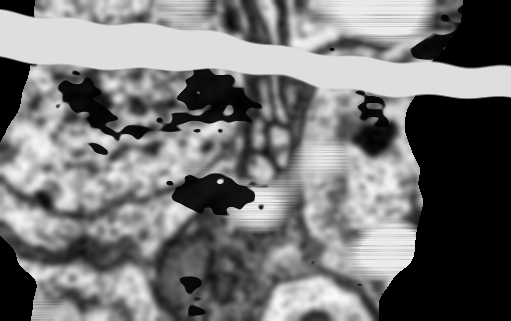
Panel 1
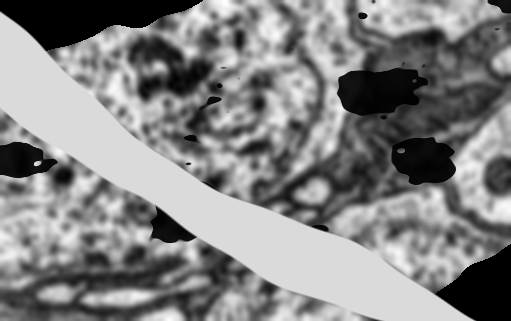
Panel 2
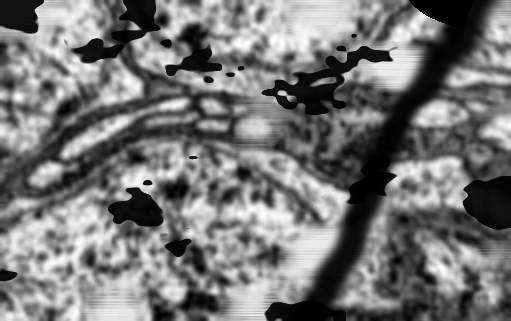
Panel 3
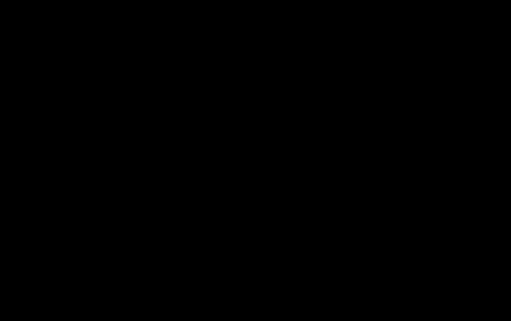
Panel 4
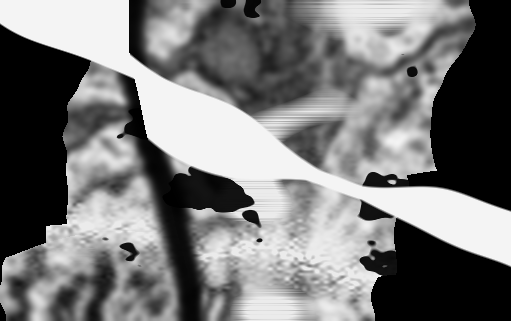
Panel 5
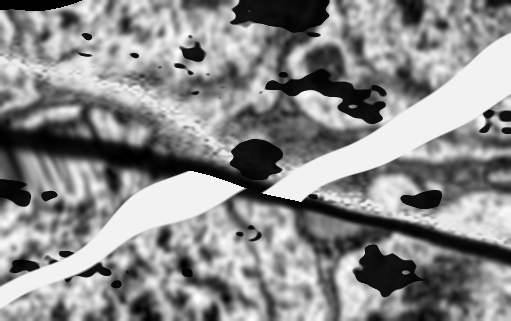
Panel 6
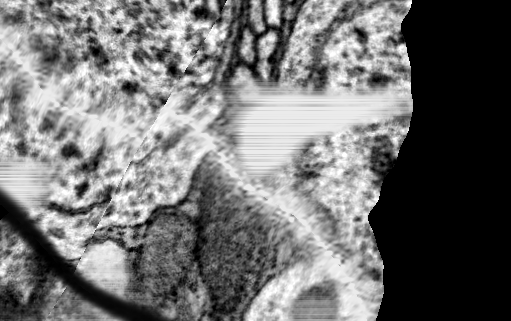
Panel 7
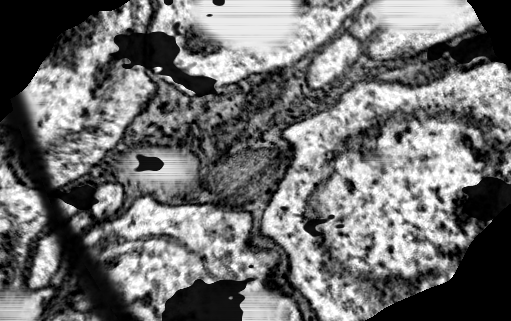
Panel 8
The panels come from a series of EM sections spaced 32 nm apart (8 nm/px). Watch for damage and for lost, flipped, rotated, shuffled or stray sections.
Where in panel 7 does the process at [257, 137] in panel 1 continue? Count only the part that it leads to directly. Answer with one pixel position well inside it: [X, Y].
[246, 40]

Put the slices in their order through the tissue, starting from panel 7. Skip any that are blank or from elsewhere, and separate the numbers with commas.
7, 6, 3, 2, 5, 8, 1

